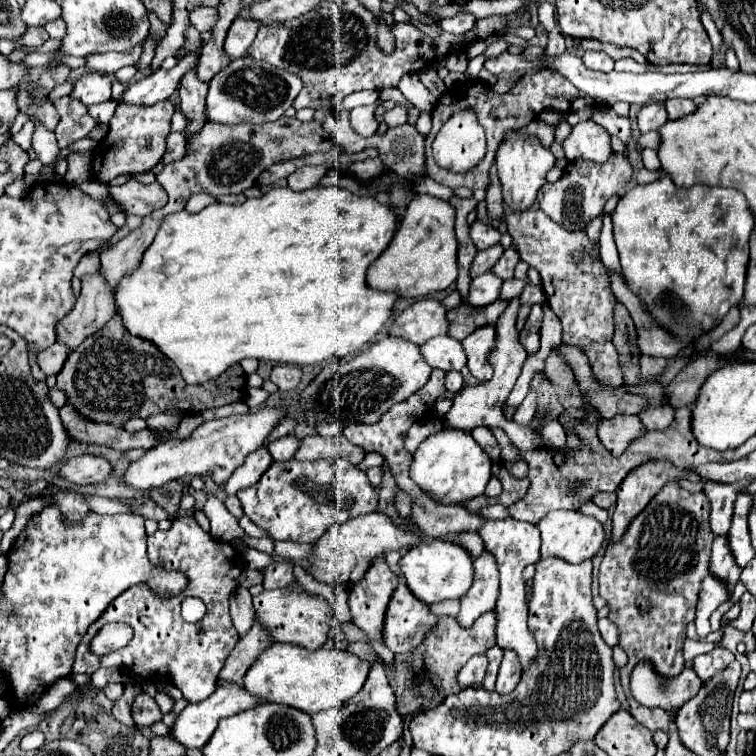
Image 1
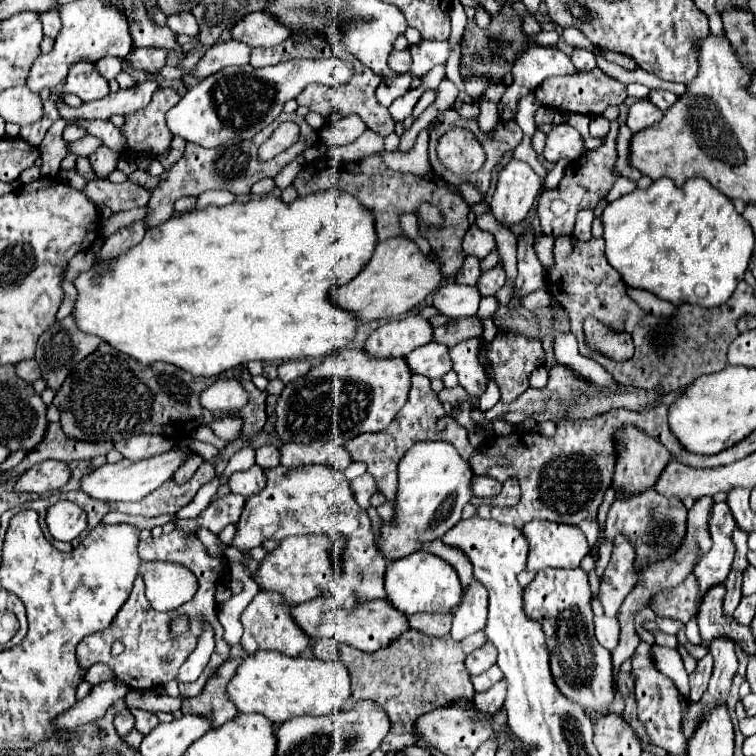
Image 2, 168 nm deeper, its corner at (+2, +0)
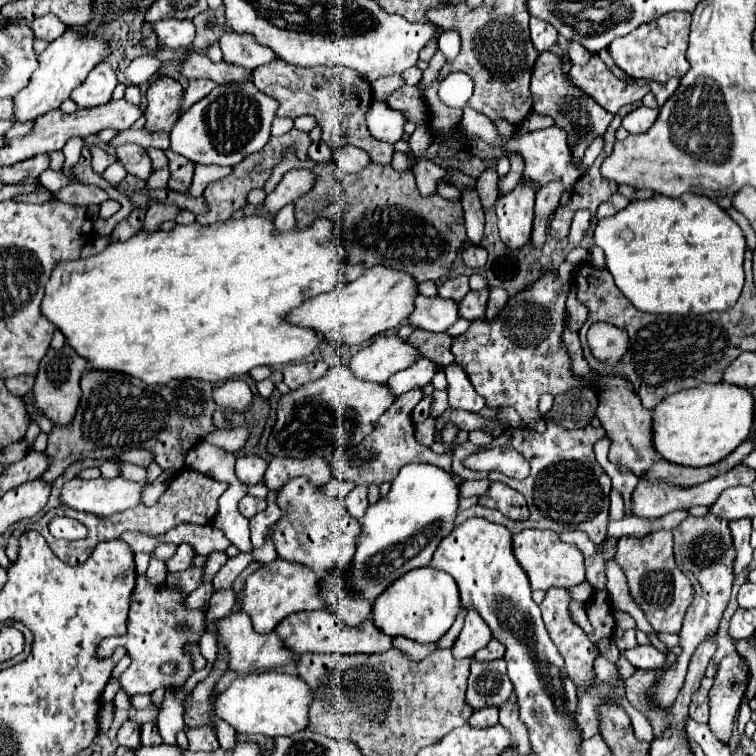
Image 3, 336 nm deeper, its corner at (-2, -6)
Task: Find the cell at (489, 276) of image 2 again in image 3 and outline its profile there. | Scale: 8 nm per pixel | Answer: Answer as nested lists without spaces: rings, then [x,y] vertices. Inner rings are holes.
[[[489,289],[483,291],[469,291],[465,299],[457,303],[457,311],[461,311],[459,317],[463,319],[485,319],[485,303],[489,299]]]

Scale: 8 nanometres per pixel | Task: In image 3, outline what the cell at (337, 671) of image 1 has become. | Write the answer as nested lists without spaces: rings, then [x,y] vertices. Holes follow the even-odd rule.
[[[263,671],[237,677],[227,687],[227,691],[219,693],[219,697],[215,699],[215,715],[229,723],[237,733],[281,737],[305,729],[311,699],[311,689],[297,675]]]

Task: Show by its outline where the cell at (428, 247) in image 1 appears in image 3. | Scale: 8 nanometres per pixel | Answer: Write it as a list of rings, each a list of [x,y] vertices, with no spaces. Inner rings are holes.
[[[375,265],[359,279],[345,283],[343,287],[335,287],[329,293],[307,299],[295,307],[295,311],[289,311],[285,319],[293,325],[315,331],[329,345],[361,345],[383,331],[401,327],[407,321],[407,315],[413,311],[413,301],[417,295],[417,283],[409,273]]]

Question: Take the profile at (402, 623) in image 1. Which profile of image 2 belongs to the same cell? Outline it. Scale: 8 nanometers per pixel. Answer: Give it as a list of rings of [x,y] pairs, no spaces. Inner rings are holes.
[[[315,597],[313,601],[295,605],[291,609],[293,619],[297,625],[311,637],[311,639],[323,639],[323,637],[333,637],[339,643],[347,643],[355,649],[361,651],[377,651],[385,645],[391,645],[401,633],[409,629],[409,621],[405,613],[397,613],[393,605],[389,605],[387,599],[377,599],[369,601],[365,605],[359,605],[355,611],[345,611],[345,609],[333,609],[325,613],[325,599]]]

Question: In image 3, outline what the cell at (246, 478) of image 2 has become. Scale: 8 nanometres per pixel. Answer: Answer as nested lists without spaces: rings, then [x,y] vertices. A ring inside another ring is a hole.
[[[247,495],[247,497],[243,497],[243,499],[239,501],[239,513],[241,513],[245,519],[251,519],[253,515],[265,511],[265,507],[267,507],[267,503],[265,503],[263,499],[255,499],[255,497],[251,497],[251,495]]]

